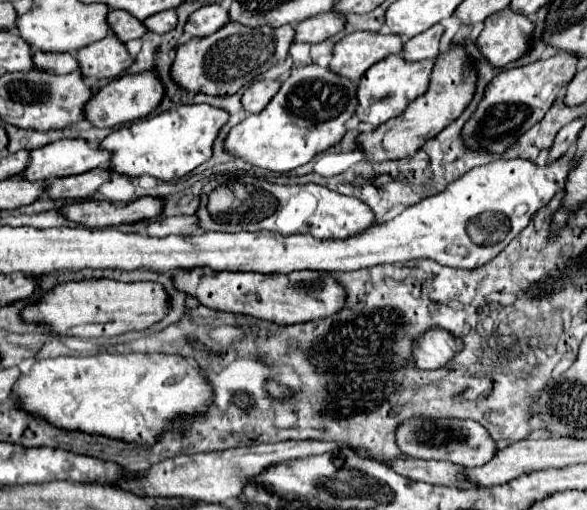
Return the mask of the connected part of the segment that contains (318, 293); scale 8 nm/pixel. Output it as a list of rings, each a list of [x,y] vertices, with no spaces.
[[[210,268],[174,270],[172,284],[176,290],[194,296],[200,304],[212,310],[248,314],[280,324],[308,322],[336,314],[344,304],[344,290],[328,272],[288,272],[288,274],[258,274],[258,272],[216,272]]]

